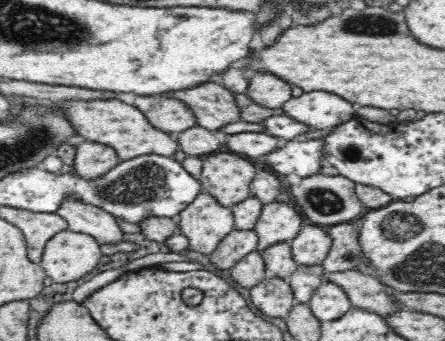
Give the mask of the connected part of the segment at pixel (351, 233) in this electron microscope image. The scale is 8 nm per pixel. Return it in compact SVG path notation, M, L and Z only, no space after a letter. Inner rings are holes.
M354 221L322 225L322 229L332 238L332 247L321 264L325 273L348 270L360 272L361 269L372 272L372 264L366 260L360 249L361 229L355 229Z

